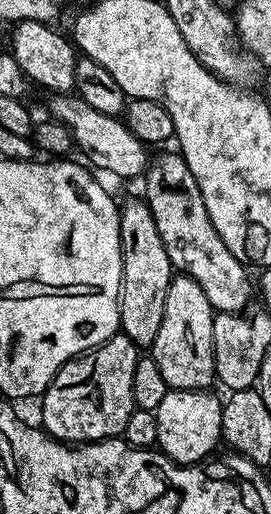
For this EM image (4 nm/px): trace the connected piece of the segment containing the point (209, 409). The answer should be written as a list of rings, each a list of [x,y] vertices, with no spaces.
[[[170,390],[156,408],[159,451],[176,464],[200,464],[207,461],[213,455],[211,452],[215,450],[216,443],[221,443],[220,427],[224,406],[221,397],[216,397],[214,393],[212,390]]]

